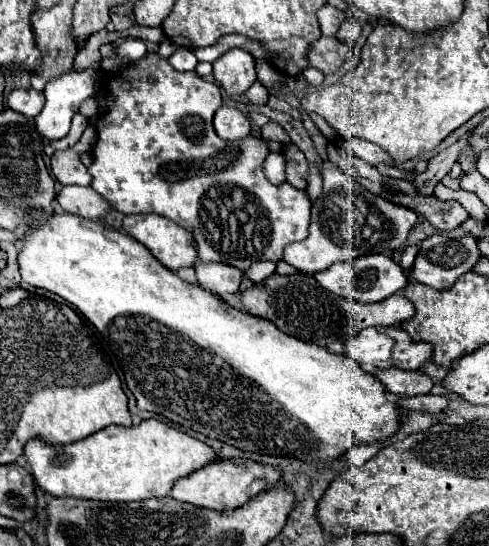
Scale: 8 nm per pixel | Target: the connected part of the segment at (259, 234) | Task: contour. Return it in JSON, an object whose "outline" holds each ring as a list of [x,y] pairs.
{"outline":[[[148,53],[144,59],[128,63],[112,75],[108,89],[112,91],[112,103],[110,111],[96,123],[96,145],[88,171],[94,177],[92,189],[100,193],[112,209],[124,215],[162,215],[192,233],[202,263],[226,263],[240,271],[264,259],[276,263],[282,259],[288,243],[308,237],[310,197],[290,183],[276,187],[264,177],[262,163],[270,153],[268,143],[258,135],[248,135],[246,141],[224,141],[216,135],[212,117],[222,105],[218,85],[206,83],[194,71],[180,73],[172,69],[166,59]]]}

